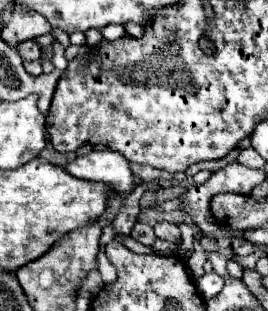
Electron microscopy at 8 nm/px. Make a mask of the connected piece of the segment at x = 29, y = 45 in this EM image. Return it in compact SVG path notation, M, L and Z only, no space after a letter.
M24 40L16 46L22 60L40 60L40 46L34 40Z

